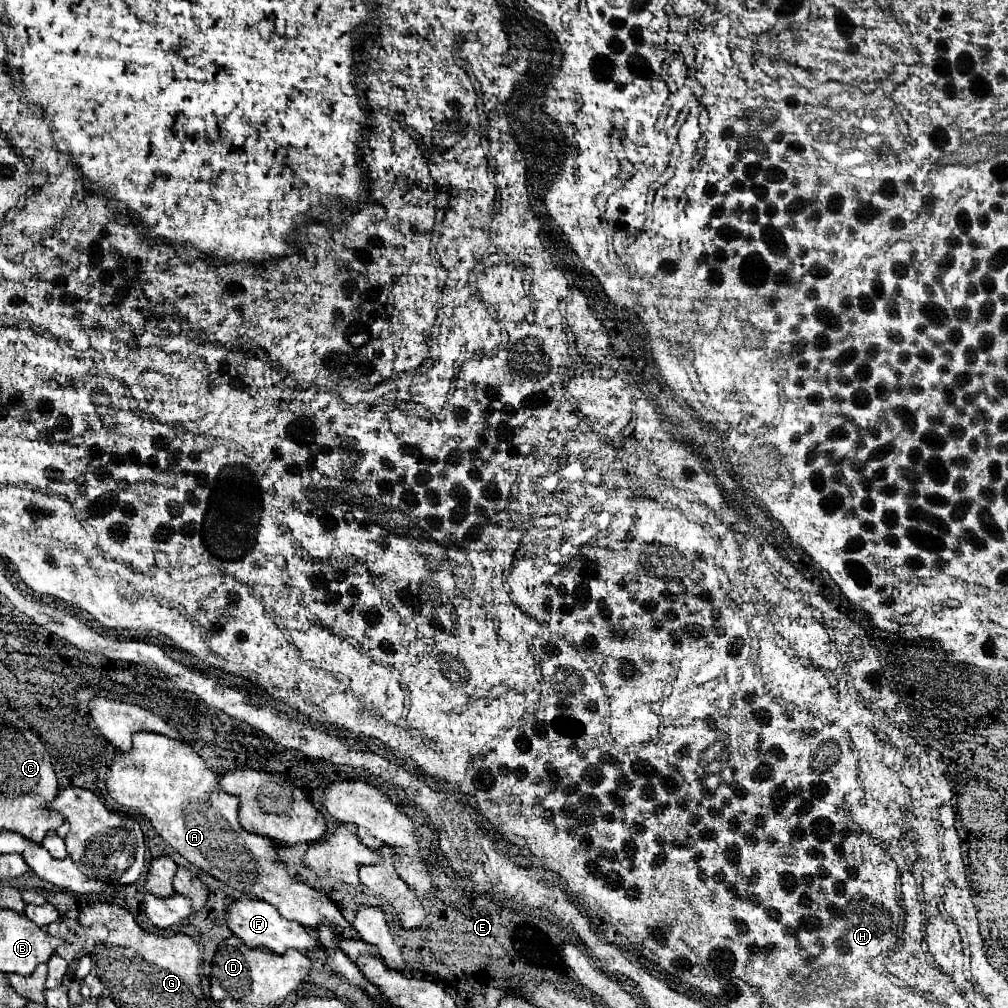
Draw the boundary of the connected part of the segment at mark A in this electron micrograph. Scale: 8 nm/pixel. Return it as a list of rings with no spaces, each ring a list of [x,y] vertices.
[[[153,732],[133,734],[133,750],[131,752],[115,752],[113,762],[111,762],[107,776],[105,776],[105,784],[107,784],[109,796],[119,806],[123,806],[127,810],[143,812],[151,820],[151,824],[159,832],[159,836],[163,840],[167,840],[183,858],[187,858],[199,870],[209,872],[223,884],[231,886],[243,894],[249,894],[251,898],[259,898],[259,900],[273,904],[287,920],[295,920],[295,922],[309,926],[309,928],[315,928],[321,922],[335,924],[339,930],[351,928],[351,924],[343,918],[341,910],[323,892],[303,886],[303,884],[289,878],[285,864],[275,862],[275,842],[271,838],[251,834],[241,828],[241,824],[237,820],[237,810],[239,810],[237,798],[225,794],[219,788],[217,774],[207,768],[203,758],[197,754],[197,750],[189,742],[177,742],[177,740],[165,738],[163,734],[153,734]]]

